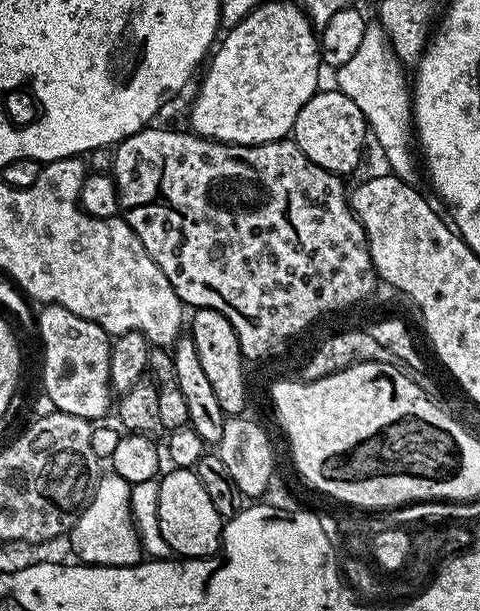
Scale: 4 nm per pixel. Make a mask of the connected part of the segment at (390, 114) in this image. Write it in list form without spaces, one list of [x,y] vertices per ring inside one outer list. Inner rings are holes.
[[[369,22],[362,33],[362,45],[358,45],[346,65],[335,68],[334,87],[350,97],[350,101],[354,101],[358,109],[362,109],[362,117],[368,122],[371,138],[376,138],[385,161],[392,166],[389,167],[391,174],[412,181],[415,180],[416,167],[418,171],[418,155],[414,150],[410,83],[409,80],[404,80],[404,68],[405,64],[396,55],[384,28],[379,22]]]

